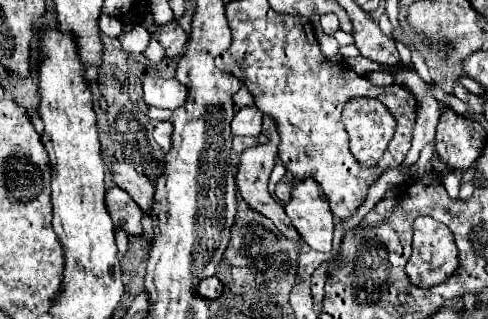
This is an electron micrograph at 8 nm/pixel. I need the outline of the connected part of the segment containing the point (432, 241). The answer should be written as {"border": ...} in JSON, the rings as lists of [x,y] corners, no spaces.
{"border":[[[419,216],[413,222],[413,254],[405,266],[405,274],[417,288],[431,288],[445,282],[457,268],[457,248],[451,230],[433,220],[431,216]]]}

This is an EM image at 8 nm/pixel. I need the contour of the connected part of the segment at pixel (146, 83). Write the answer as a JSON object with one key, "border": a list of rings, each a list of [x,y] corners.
{"border":[[[145,76],[143,78],[143,90],[145,90],[145,102],[147,106],[155,106],[155,108],[167,108],[167,110],[175,110],[181,104],[185,104],[189,90],[185,84],[173,80],[165,80],[165,78],[157,78],[157,76]]]}

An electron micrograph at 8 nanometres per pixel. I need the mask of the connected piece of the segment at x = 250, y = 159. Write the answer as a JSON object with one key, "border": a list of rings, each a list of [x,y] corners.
{"border":[[[263,114],[263,134],[269,138],[267,144],[263,144],[263,146],[259,144],[259,146],[255,146],[255,148],[247,148],[247,150],[241,154],[239,170],[237,170],[237,186],[239,186],[241,196],[245,198],[245,202],[247,202],[251,208],[255,208],[255,210],[261,212],[263,216],[267,216],[267,218],[277,226],[277,230],[279,230],[285,238],[293,240],[293,244],[299,246],[299,244],[301,244],[299,232],[293,228],[293,224],[291,224],[289,216],[285,214],[285,210],[269,196],[269,190],[267,190],[269,174],[271,174],[271,170],[273,170],[273,166],[275,166],[275,160],[277,160],[277,146],[279,146],[277,126],[275,126],[275,120],[273,120],[269,114]]]}

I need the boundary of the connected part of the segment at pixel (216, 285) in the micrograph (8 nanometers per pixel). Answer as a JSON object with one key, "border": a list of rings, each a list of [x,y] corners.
{"border":[[[217,276],[205,278],[205,280],[201,280],[201,284],[199,284],[199,292],[201,292],[201,296],[205,296],[207,300],[219,298],[219,296],[223,294],[223,290],[225,290],[225,286],[223,286],[221,280],[217,280]]]}

